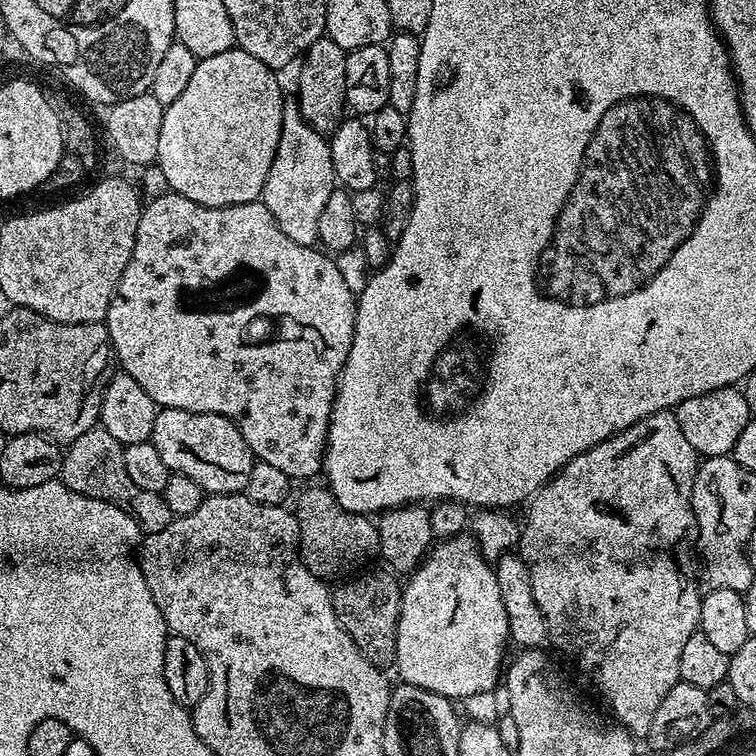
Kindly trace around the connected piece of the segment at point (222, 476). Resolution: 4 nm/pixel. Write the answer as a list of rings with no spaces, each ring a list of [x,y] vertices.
[[[160,408],[154,418],[151,444],[162,454],[169,473],[186,474],[198,482],[205,494],[240,494],[250,482],[254,457],[246,438],[222,414],[187,412],[177,408]]]

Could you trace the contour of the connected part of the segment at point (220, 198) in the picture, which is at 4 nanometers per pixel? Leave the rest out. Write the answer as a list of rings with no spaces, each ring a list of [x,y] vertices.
[[[235,46],[222,54],[203,57],[197,63],[186,90],[166,105],[162,134],[158,134],[156,164],[166,174],[171,191],[211,208],[261,199],[264,183],[270,174],[270,162],[274,162],[278,150],[286,103],[276,76],[277,73],[258,62],[254,54],[246,54]]]

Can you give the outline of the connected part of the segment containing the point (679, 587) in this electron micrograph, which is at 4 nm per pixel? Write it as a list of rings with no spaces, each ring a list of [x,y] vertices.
[[[675,411],[655,412],[634,422],[629,428],[615,432],[600,444],[590,446],[590,450],[578,454],[548,483],[537,490],[536,495],[531,497],[527,505],[529,508],[524,520],[522,516],[518,554],[522,562],[526,562],[526,570],[530,570],[530,587],[534,590],[534,602],[538,602],[538,610],[542,610],[542,618],[546,618],[550,644],[553,644],[558,651],[565,652],[570,659],[580,660],[581,666],[592,675],[593,682],[600,687],[605,702],[612,707],[611,715],[633,734],[647,733],[651,729],[654,714],[658,706],[662,706],[662,698],[666,698],[666,694],[670,694],[672,687],[681,683],[682,649],[686,647],[690,634],[697,632],[700,627],[702,592],[694,579],[694,545],[698,537],[696,515],[692,509],[692,487],[697,467],[698,453],[694,450],[694,446],[690,446],[686,434],[682,434],[682,426],[678,426]]]

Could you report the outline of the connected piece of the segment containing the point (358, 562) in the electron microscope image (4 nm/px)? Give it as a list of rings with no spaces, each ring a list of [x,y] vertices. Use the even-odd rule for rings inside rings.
[[[324,486],[308,488],[300,497],[298,496],[295,497],[297,500],[294,511],[300,527],[300,547],[303,555],[310,561],[315,576],[325,582],[347,577],[363,569],[365,567],[363,564],[371,556],[375,557],[379,553],[378,530],[367,515],[348,512],[342,506],[338,506],[332,493]],[[335,576],[340,577],[335,578]]]

